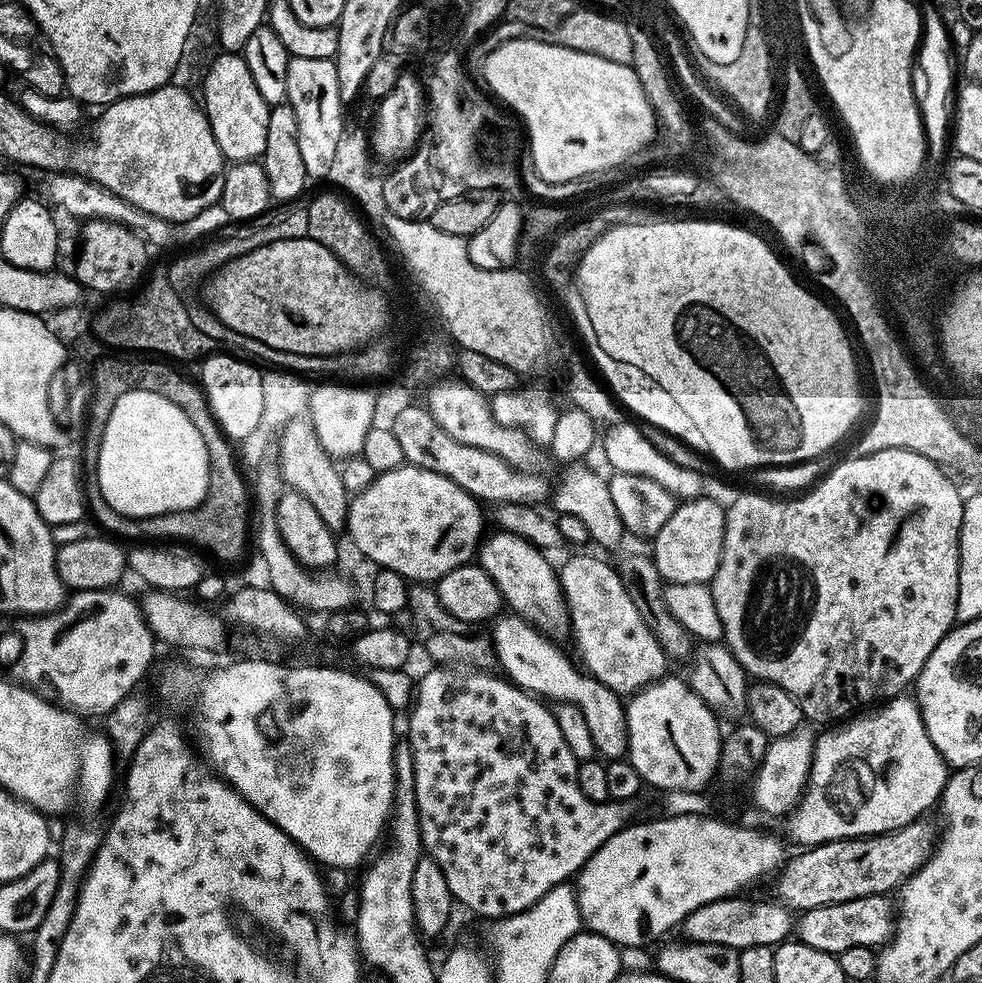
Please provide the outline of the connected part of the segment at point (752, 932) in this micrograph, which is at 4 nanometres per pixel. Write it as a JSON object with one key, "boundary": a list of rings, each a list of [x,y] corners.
{"boundary":[[[743,895],[715,900],[690,914],[682,925],[683,939],[694,942],[714,942],[718,946],[734,949],[750,946],[775,946],[783,944],[794,932],[794,916],[783,904],[772,900],[744,900]]]}

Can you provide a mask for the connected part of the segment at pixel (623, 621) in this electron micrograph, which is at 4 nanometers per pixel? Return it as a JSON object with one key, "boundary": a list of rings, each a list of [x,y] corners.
{"boundary":[[[572,556],[564,565],[559,565],[558,575],[564,601],[568,604],[571,639],[576,639],[576,648],[584,659],[583,667],[595,680],[610,686],[615,692],[635,694],[646,685],[664,679],[669,671],[670,657],[662,650],[658,638],[654,638],[650,626],[646,626],[638,606],[634,606],[634,598],[630,598],[626,586],[620,581],[619,571],[613,565],[611,568],[596,556]]]}

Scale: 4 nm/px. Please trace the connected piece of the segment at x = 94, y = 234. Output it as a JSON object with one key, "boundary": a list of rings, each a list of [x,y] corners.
{"boundary":[[[86,220],[81,228],[84,229],[80,232],[80,253],[76,256],[75,280],[87,291],[89,288],[92,292],[131,293],[149,271],[149,245],[131,228],[109,220]]]}

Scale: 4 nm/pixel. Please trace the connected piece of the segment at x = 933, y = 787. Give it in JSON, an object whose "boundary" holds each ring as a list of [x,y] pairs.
{"boundary":[[[911,695],[893,696],[891,700],[860,715],[821,731],[816,737],[808,784],[787,817],[788,832],[800,846],[825,844],[831,840],[852,840],[856,836],[881,836],[884,832],[892,832],[895,828],[921,819],[927,808],[935,809],[944,792],[950,775],[949,766],[942,754],[938,754],[934,742],[930,742],[920,707]]]}

